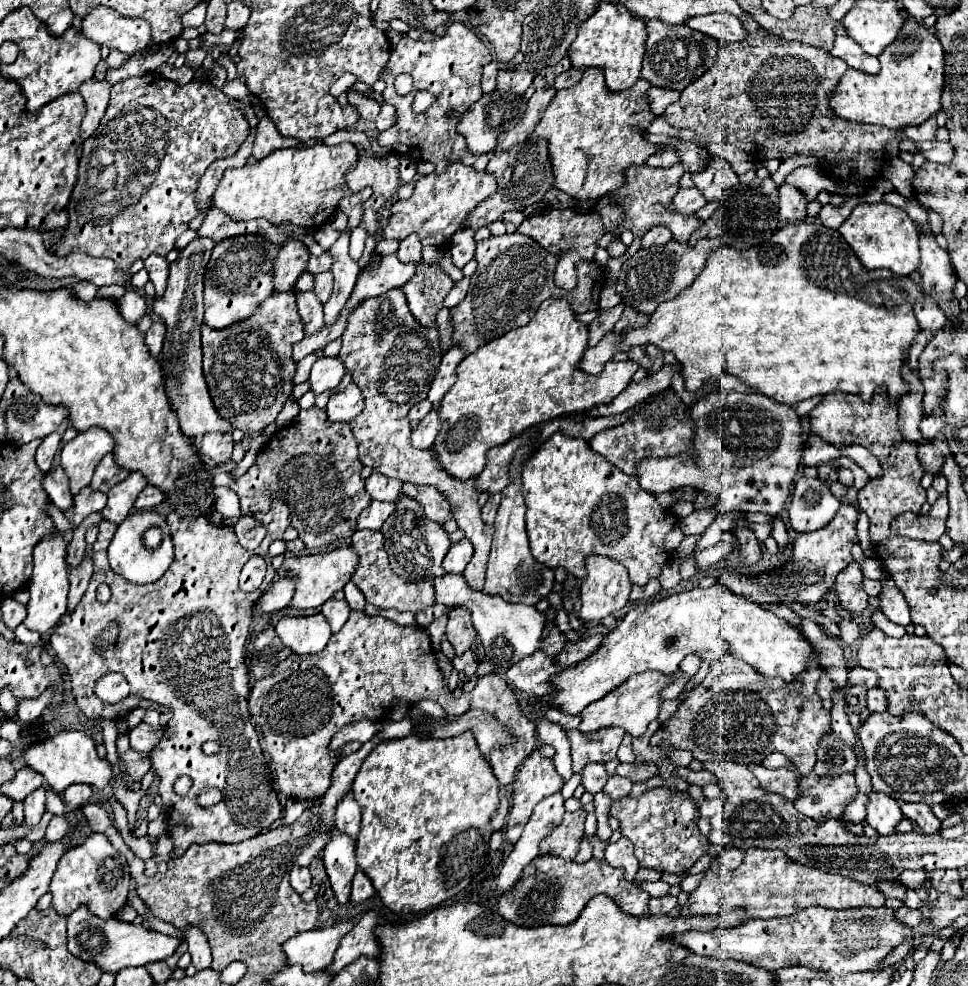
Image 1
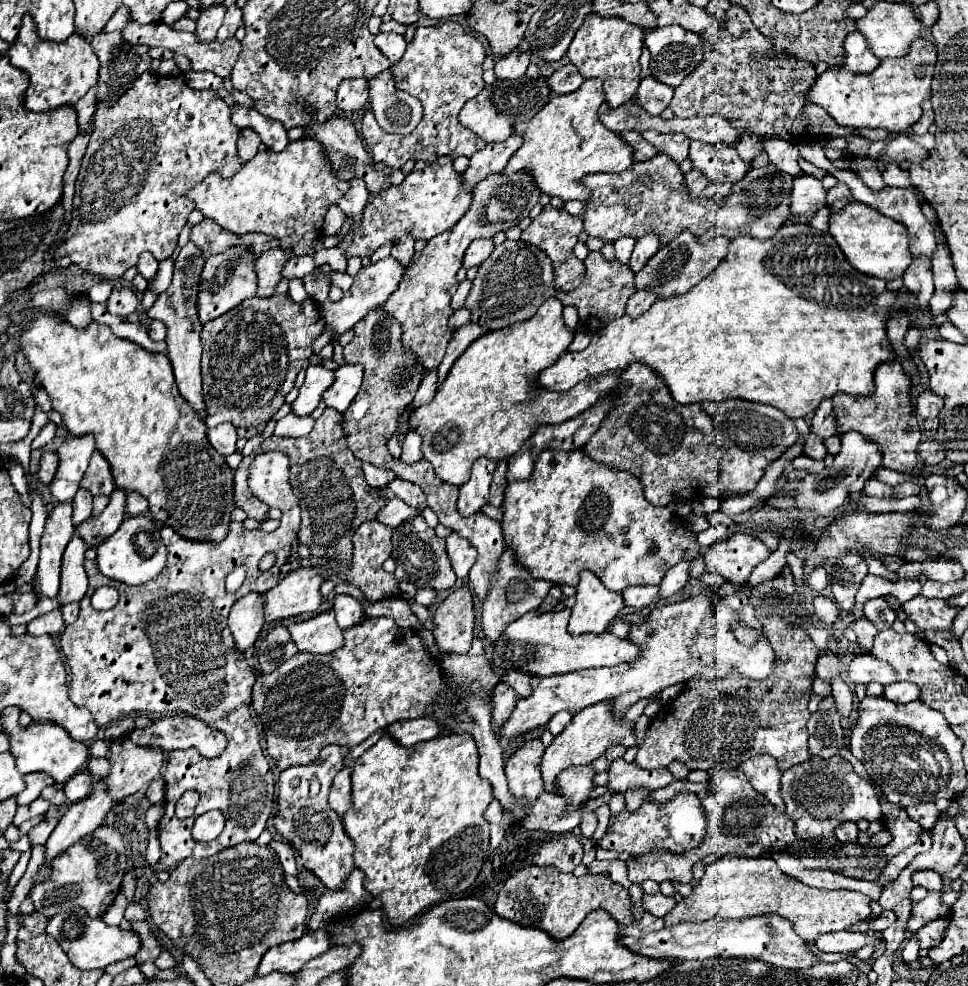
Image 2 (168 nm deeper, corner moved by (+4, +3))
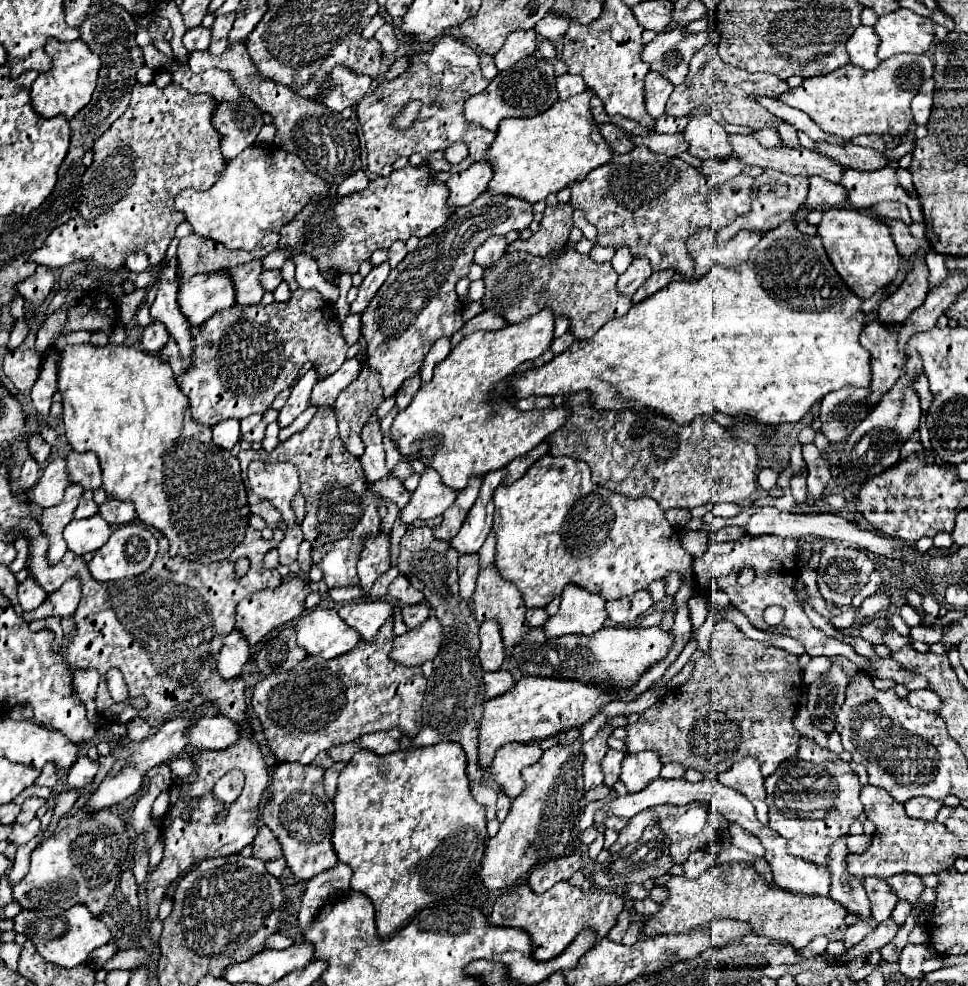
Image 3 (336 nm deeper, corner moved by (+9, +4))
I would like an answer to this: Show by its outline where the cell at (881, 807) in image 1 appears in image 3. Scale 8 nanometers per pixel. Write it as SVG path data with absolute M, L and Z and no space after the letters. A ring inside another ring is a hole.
M801 736L797 756L781 762L773 776L765 778L769 826L781 832L789 842L789 854L827 866L827 856L833 840L847 836L849 826L859 818L863 806L859 802L859 778L847 762L835 752L821 748L815 740Z

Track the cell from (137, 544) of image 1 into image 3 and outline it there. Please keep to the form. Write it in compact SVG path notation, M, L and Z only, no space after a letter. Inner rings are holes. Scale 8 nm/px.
M133 522L133 524L125 524L121 528L115 528L111 538L99 550L95 550L95 554L87 566L89 566L91 576L99 582L121 580L121 578L131 578L131 576L145 572L151 566L155 554L157 554L155 536L149 532L147 526Z

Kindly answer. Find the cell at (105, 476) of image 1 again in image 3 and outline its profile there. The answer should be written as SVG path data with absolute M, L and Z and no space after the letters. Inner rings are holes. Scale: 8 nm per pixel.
M71 450L65 456L65 462L67 462L67 472L71 482L81 484L85 490L95 490L101 486L101 468L93 452L77 454L75 450Z

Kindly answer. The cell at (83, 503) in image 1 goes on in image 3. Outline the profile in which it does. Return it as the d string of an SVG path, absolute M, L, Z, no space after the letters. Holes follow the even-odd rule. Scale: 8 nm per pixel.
M87 490L83 492L81 500L79 500L79 506L75 510L75 518L89 518L89 516L95 516L97 514L97 504L93 502L93 492Z

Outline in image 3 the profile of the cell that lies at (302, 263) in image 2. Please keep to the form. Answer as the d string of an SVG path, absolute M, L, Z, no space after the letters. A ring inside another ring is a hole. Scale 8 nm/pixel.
M265 270L261 272L261 286L267 292L275 292L275 288L281 282L281 272L279 270Z

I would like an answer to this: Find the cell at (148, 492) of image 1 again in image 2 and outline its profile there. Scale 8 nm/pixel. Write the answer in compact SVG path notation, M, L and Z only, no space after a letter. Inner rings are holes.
M136 491L128 493L126 513L130 513L130 515L142 515L142 513L146 513L146 511L148 511L148 501L146 501L142 495L138 495Z

